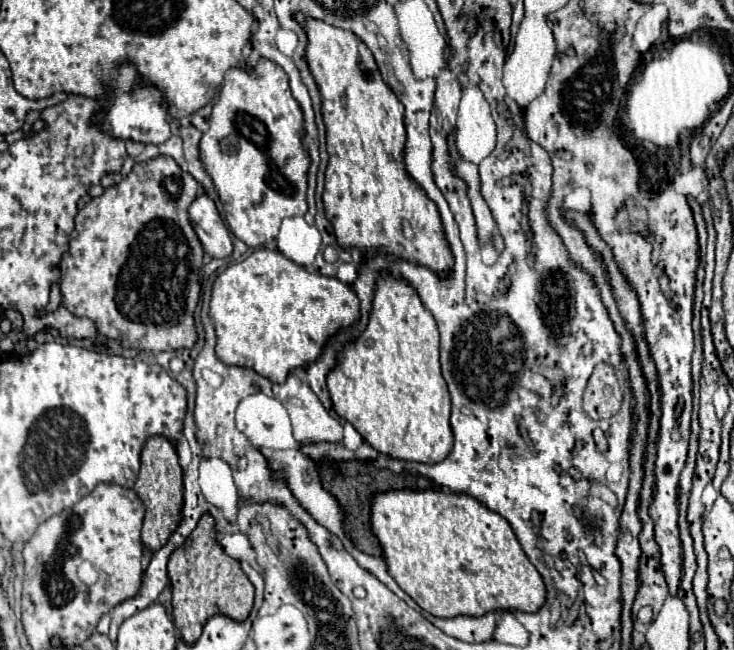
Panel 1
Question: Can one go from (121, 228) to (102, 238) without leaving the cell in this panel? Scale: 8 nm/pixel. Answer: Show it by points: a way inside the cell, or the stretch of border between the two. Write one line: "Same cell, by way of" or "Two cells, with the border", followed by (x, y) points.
Same cell, by way of (110, 228)

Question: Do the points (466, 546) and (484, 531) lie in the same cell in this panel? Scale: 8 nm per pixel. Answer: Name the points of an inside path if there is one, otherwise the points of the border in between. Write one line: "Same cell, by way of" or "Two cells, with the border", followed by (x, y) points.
Same cell, by way of (467, 542), (477, 532)

